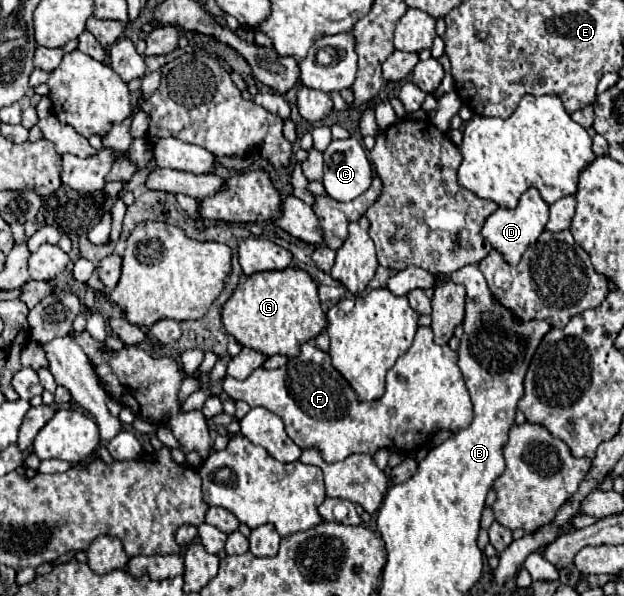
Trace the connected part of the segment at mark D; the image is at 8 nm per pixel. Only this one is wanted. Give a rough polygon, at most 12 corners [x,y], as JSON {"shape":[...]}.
{"shape":[[535,186],[499,208],[481,234],[511,266],[545,230],[549,204]]}

